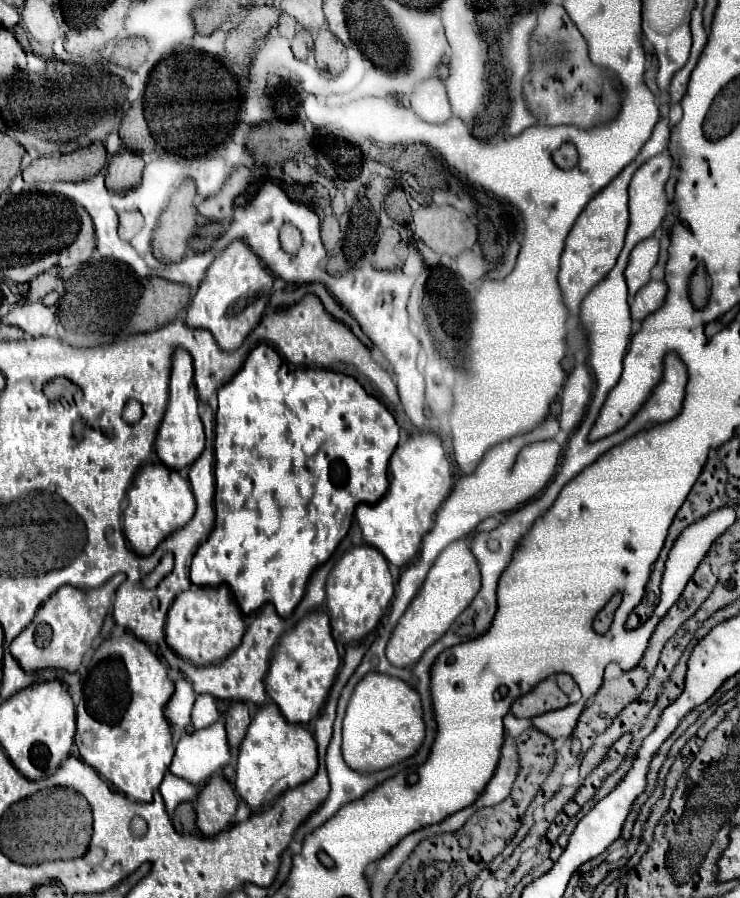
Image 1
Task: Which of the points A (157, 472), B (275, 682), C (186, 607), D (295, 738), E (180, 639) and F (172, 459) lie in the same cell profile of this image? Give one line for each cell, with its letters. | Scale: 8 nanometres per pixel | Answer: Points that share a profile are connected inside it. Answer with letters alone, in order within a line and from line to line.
A
B
C E
D
F

